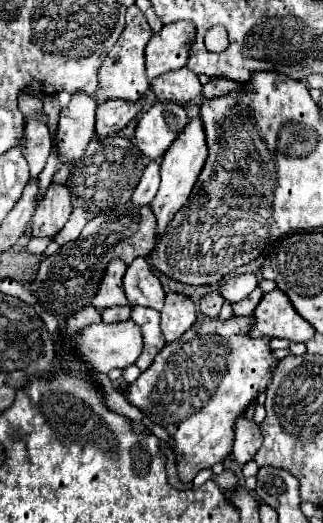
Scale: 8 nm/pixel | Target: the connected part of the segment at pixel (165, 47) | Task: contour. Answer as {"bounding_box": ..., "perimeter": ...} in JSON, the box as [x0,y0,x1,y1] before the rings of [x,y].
{"bounding_box":[144,22,194,78],"perimeter":[[[192,22],[166,24],[158,34],[154,34],[144,50],[148,78],[178,70],[188,62],[190,42],[194,40]]]}

